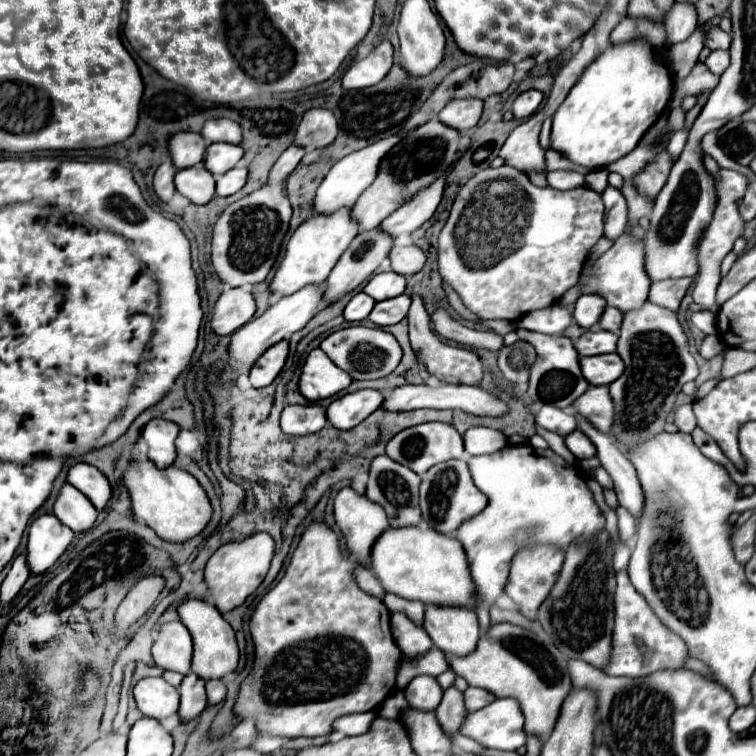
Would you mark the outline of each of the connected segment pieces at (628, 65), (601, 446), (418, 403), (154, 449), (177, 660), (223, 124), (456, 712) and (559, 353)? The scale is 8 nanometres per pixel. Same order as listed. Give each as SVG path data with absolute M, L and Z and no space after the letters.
M635 38L621 44L611 44L605 52L601 52L595 62L591 62L581 78L575 82L565 102L557 108L553 116L551 130L551 148L561 150L585 168L605 168L615 160L627 156L643 138L643 134L657 122L657 118L665 112L673 92L673 76L671 70L655 60L655 48L645 38Z
M577 416L579 428L591 438L591 442L597 446L597 458L601 460L603 468L611 474L615 482L615 492L619 498L619 504L627 508L637 520L643 516L645 508L645 494L637 478L635 466L627 460L627 456L615 446L615 442L607 434L599 434L589 422L583 422L583 418Z
M405 384L393 388L389 394L385 394L385 400L381 404L383 410L393 410L393 412L407 412L407 410L417 410L417 408L451 408L451 410L463 410L475 416L501 416L507 412L507 404L495 398L493 394L481 390L479 386L467 386L467 384Z
M151 420L145 430L143 438L149 446L149 460L157 468L167 468L175 460L175 440L179 436L179 426L169 420Z
M169 622L161 626L159 640L153 644L153 660L163 670L181 674L191 672L193 642L183 622Z
M217 118L217 120L207 120L203 130L203 138L207 144L213 142L229 142L229 144L239 144L243 142L243 130L241 126L231 120L231 118Z
M455 686L447 688L443 694L443 702L439 704L439 710L435 714L445 734L451 736L455 730L459 730L459 726L463 724L463 718L467 716L467 710L463 704L463 692L459 692Z
M513 330L504 336L504 346L511 346L515 340L527 340L533 342L537 350L537 360L531 366L531 376L529 376L529 398L533 402L543 402L551 404L555 408L567 408L579 398L589 382L583 378L581 368L579 368L579 354L573 348L573 342L565 336L547 336L539 332L529 332L529 330Z

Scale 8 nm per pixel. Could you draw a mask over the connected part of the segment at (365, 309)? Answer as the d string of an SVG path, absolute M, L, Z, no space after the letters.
M359 292L345 306L345 320L349 320L349 322L361 322L361 320L365 320L369 316L369 312L373 310L373 306L375 306L375 300L371 296Z

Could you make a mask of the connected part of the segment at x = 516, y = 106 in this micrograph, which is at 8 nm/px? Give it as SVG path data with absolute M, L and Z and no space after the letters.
M527 90L527 92L521 92L515 102L513 102L513 114L515 118L529 118L537 112L539 104L543 100L543 94L539 90Z

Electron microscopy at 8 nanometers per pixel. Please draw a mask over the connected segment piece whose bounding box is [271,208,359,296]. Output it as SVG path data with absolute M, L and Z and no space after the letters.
M341 208L333 214L315 214L305 220L291 236L285 258L271 282L271 290L279 296L297 292L305 284L321 284L337 264L339 256L347 250L351 240L359 234L359 222L351 216L351 208Z

